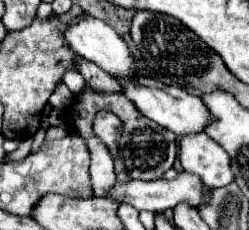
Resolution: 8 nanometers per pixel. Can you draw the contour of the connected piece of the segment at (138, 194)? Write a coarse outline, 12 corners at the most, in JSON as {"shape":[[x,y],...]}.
{"shape":[[195,174],[115,184],[107,198],[163,214],[177,204],[199,208],[209,188]]}

